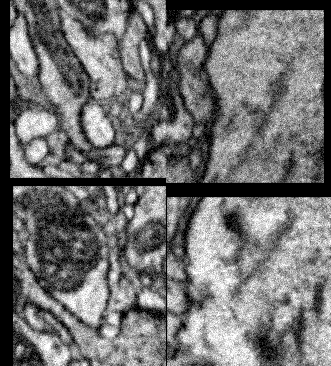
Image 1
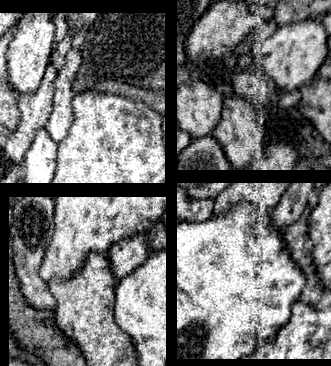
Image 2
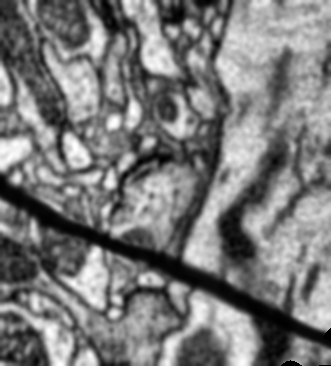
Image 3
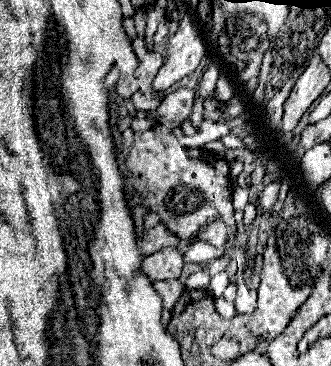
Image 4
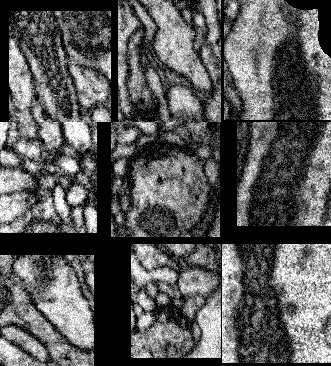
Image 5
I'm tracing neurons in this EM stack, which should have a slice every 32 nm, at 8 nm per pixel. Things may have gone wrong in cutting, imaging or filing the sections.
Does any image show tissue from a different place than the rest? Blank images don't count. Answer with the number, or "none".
2

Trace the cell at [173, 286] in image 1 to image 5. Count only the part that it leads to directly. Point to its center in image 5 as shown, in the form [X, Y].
[192, 281]

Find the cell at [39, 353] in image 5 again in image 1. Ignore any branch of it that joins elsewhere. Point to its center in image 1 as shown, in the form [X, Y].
[43, 321]

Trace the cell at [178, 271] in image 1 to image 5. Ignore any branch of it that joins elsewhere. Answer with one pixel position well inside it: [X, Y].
[204, 257]

